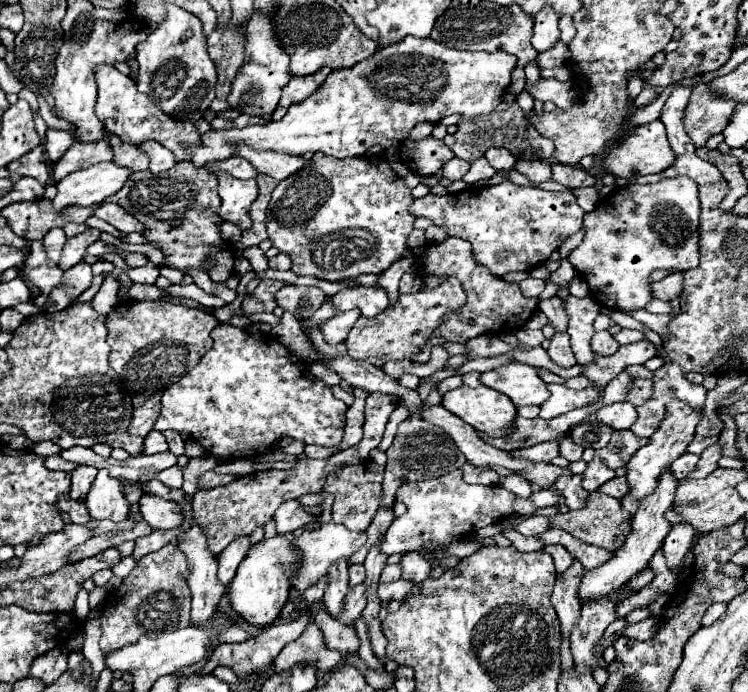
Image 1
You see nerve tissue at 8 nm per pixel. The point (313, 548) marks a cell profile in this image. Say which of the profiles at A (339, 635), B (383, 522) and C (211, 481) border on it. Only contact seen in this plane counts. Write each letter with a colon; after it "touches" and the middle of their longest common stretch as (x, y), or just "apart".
A: apart
B: touches (367, 537)
C: apart

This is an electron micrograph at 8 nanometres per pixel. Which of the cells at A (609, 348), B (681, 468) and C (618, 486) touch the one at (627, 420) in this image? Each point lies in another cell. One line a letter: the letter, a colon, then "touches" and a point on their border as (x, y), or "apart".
A: apart
B: apart
C: apart

